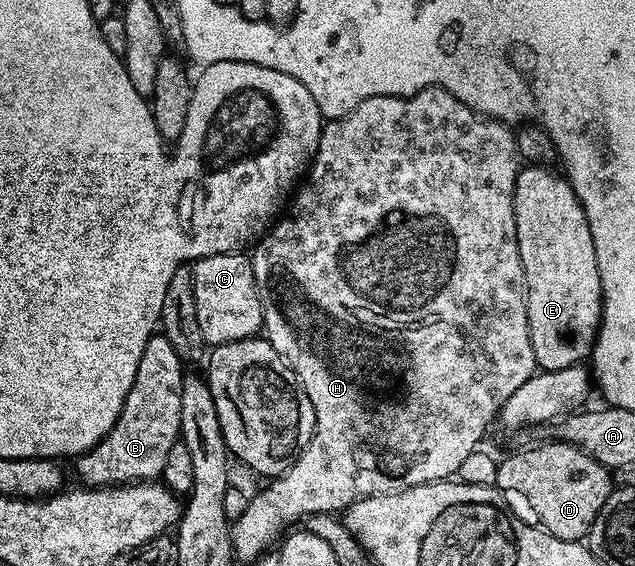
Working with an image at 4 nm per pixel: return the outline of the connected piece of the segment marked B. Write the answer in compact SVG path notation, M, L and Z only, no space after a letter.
M156 333L145 345L125 405L109 433L98 445L74 460L80 484L91 489L122 485L132 481L155 481L165 469L169 449L180 442L181 385L185 364L169 341Z

